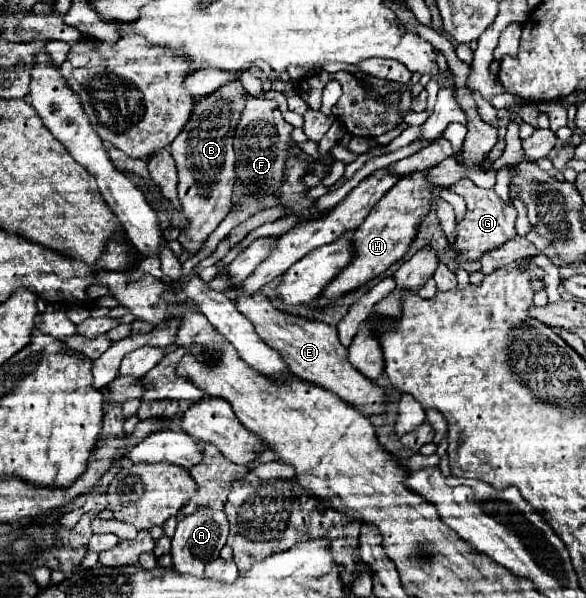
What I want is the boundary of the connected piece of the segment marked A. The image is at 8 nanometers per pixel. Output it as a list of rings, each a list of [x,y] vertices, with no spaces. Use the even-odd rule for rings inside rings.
[[[196,511],[192,515],[186,515],[178,521],[176,533],[172,537],[172,559],[174,559],[174,571],[188,573],[194,577],[204,577],[204,567],[210,559],[220,555],[220,549],[226,545],[228,539],[228,519],[224,511]]]

